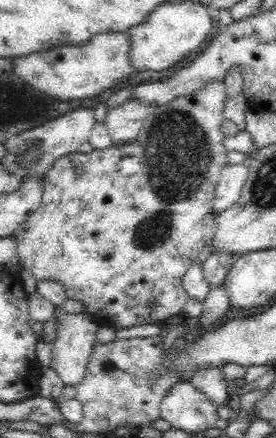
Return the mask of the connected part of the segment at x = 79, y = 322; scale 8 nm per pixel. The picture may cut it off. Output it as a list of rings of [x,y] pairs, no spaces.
[[[87,310],[59,315],[50,367],[61,377],[63,385],[77,387],[83,381],[99,328],[101,324]]]

